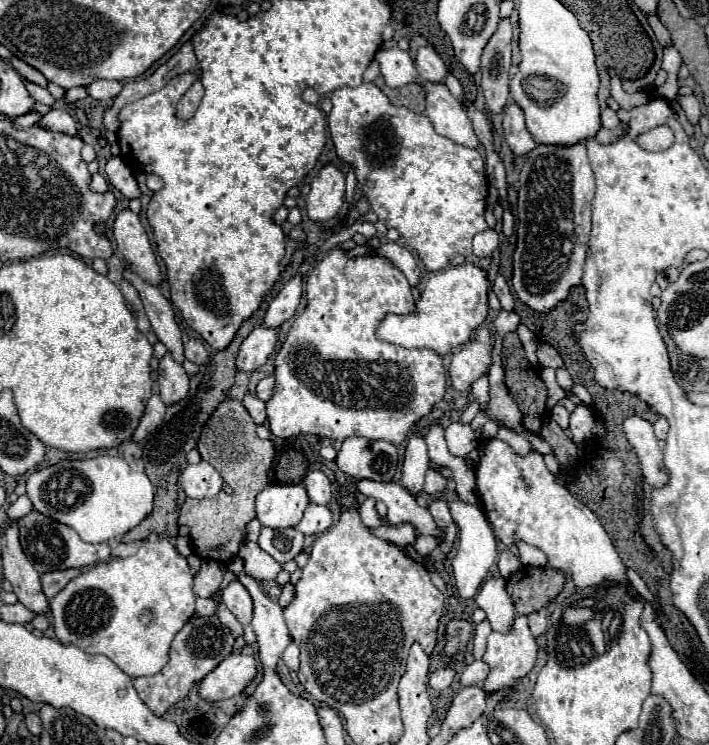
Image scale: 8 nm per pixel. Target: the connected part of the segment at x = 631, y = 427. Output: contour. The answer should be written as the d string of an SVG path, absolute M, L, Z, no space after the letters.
M631 415L623 421L623 431L627 435L629 445L635 449L639 457L639 465L647 483L651 487L665 485L667 473L663 465L663 451L653 433L653 425L639 415Z

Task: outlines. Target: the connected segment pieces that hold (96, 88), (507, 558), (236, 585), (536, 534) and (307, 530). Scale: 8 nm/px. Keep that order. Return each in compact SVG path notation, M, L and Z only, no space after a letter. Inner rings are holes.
M95 79L91 85L87 85L87 93L93 99L111 99L115 95L119 95L121 91L121 83L119 81L105 81L105 79Z
M503 551L501 555L499 555L497 566L499 571L501 571L501 577L507 580L513 573L516 573L521 569L522 564L519 558L510 551Z
M233 581L229 587L225 587L221 591L221 595L223 595L223 603L239 619L239 623L243 623L243 625L251 623L253 601L251 601L249 591L239 581Z
M491 439L483 451L485 457L481 457L475 467L479 499L485 503L485 513L495 527L495 537L503 545L511 547L515 539L521 539L539 547L547 555L549 567L571 573L577 589L599 589L627 581L627 567L597 515L575 499L565 485L557 483L555 475L545 467L541 453L533 451L527 457L519 457L499 439Z
M311 503L305 509L305 515L303 515L301 523L297 525L297 529L303 535L317 535L317 533L327 531L329 527L331 527L331 511L323 505L315 505L315 503Z

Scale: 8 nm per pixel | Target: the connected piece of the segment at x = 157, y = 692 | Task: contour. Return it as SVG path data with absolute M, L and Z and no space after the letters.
M197 617L191 619L173 639L171 643L171 659L169 663L153 677L137 677L135 689L143 703L157 715L163 715L171 705L181 701L189 689L199 683L209 671L213 671L227 655L233 651L233 641L235 637L227 627L219 623L217 617Z

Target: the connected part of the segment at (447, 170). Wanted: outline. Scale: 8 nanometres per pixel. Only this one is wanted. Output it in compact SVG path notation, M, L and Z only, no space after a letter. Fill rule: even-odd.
M363 83L355 89L343 87L331 95L333 109L327 117L331 139L337 157L347 165L353 165L357 185L367 197L371 209L387 225L395 227L407 245L419 255L427 271L441 271L457 255L471 253L471 241L477 233L487 229L485 223L485 161L477 149L455 145L451 139L435 133L431 121L425 115L409 111L407 107L395 107L387 95L375 83Z

